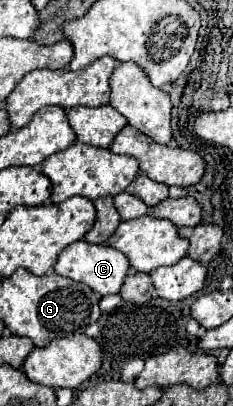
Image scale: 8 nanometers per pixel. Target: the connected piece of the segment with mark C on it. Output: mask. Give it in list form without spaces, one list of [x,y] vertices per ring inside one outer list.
[[[78,240],[62,250],[62,254],[58,256],[58,262],[54,266],[54,272],[60,276],[66,276],[66,278],[72,278],[76,282],[82,282],[82,284],[90,286],[92,290],[96,290],[98,294],[106,296],[106,294],[120,292],[124,278],[130,272],[130,262],[128,262],[128,258],[124,258],[124,254],[120,250],[114,250],[112,246],[90,244],[86,240]]]

